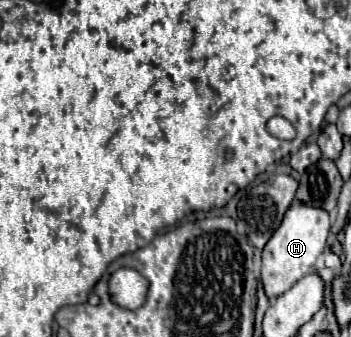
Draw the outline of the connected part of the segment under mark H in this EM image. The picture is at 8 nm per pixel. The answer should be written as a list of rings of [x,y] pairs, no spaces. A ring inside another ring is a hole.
[[[294,202],[288,208],[280,228],[272,234],[272,238],[262,250],[262,284],[270,300],[290,290],[304,274],[308,274],[314,268],[314,262],[326,248],[330,226],[332,222],[328,212],[320,208],[312,208],[300,202]]]

